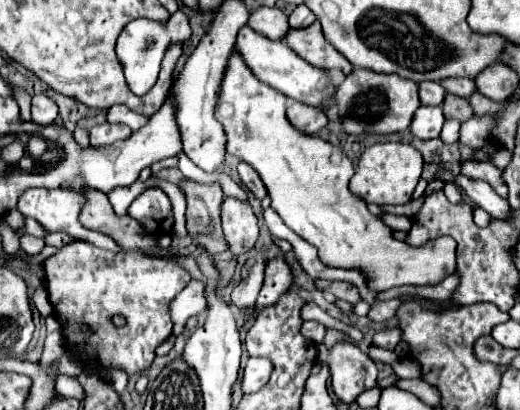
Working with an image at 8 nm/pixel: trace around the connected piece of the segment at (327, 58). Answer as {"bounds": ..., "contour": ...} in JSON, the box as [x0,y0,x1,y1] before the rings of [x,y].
{"bounds":[286,20,352,74],"contour":[[[318,20],[308,28],[290,30],[290,34],[286,36],[286,42],[296,50],[296,54],[300,54],[312,66],[318,66],[324,70],[342,70],[344,74],[352,72],[352,64],[324,38],[322,26]]]}

